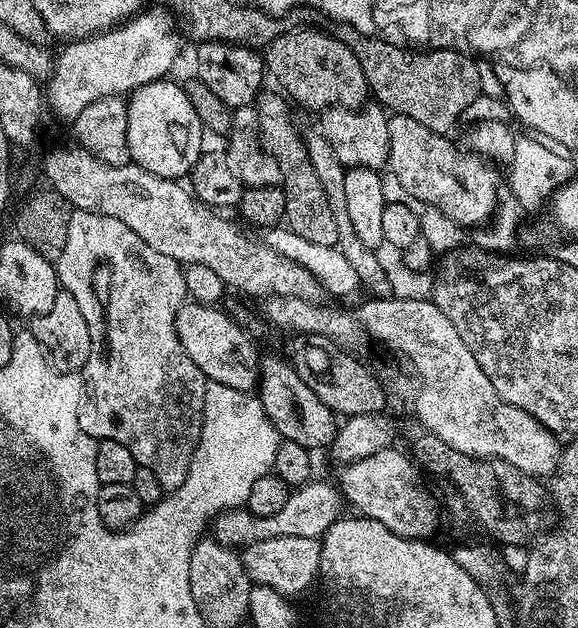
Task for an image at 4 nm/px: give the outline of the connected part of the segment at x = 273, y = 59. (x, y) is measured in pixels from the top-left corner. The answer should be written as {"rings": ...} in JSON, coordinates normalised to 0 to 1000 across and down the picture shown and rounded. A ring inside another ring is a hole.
{"rings":[[[531,41],[510,45],[505,51],[474,61],[474,67],[467,67],[462,76],[455,78],[453,88],[462,119],[469,126],[472,121],[486,134],[483,139],[495,148],[497,158],[505,162],[514,159],[522,170],[535,172],[542,182],[552,182],[562,172],[576,169],[621,172],[638,158],[640,142],[633,131],[633,118],[626,118],[626,105],[619,105],[619,92],[612,92],[612,80],[585,67],[585,61],[576,57],[573,49]]]}

